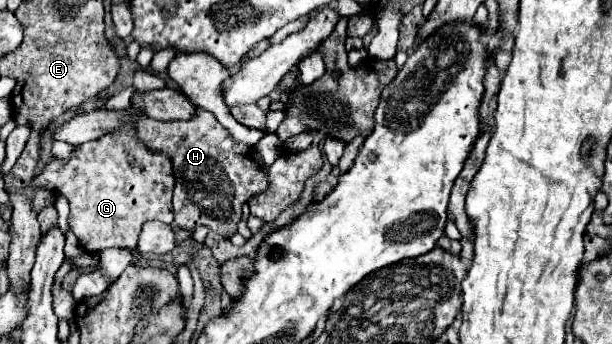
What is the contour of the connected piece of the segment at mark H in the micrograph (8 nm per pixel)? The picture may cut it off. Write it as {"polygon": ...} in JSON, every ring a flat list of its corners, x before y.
{"polygon":[[197,107,197,117,193,121,163,123,143,117,135,123,135,129,141,141,153,149,169,153,173,159,173,171,177,177,173,209,175,223,181,229,193,231,197,225,205,225,225,239,231,239,241,221,241,207,271,185,267,177,269,167,259,151,233,141,229,131,205,109]]}

